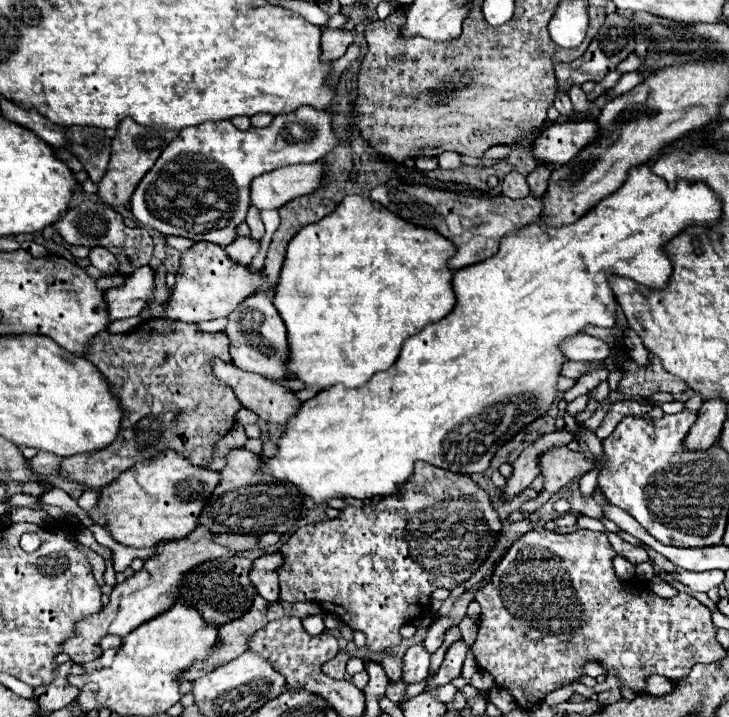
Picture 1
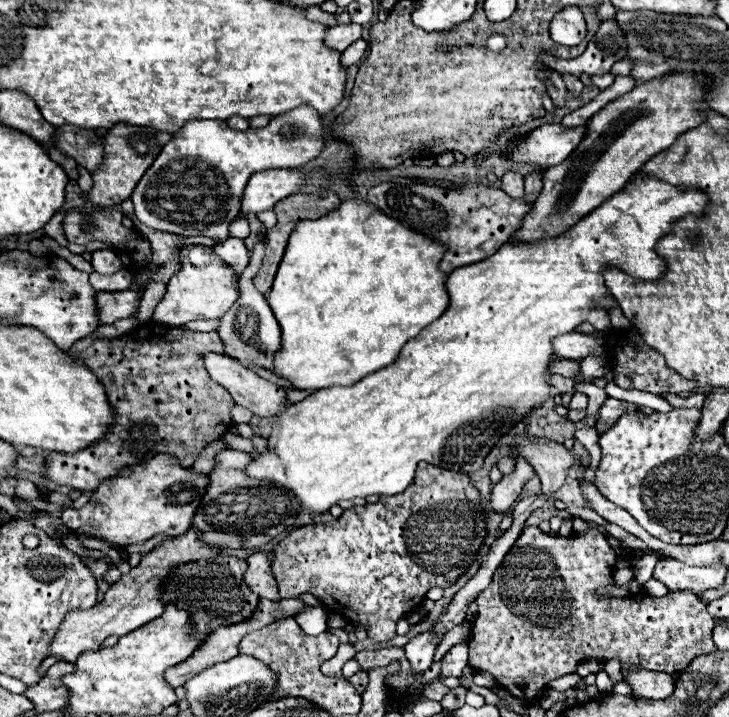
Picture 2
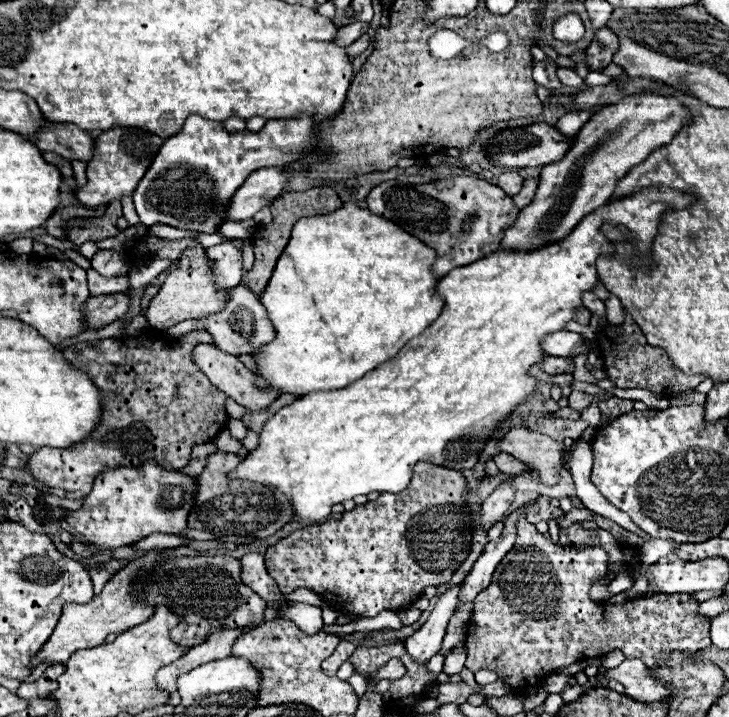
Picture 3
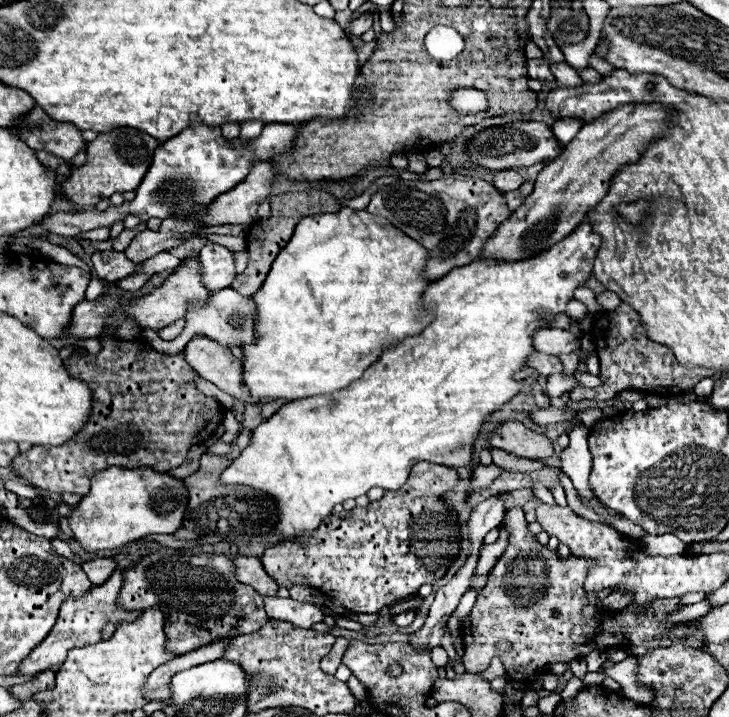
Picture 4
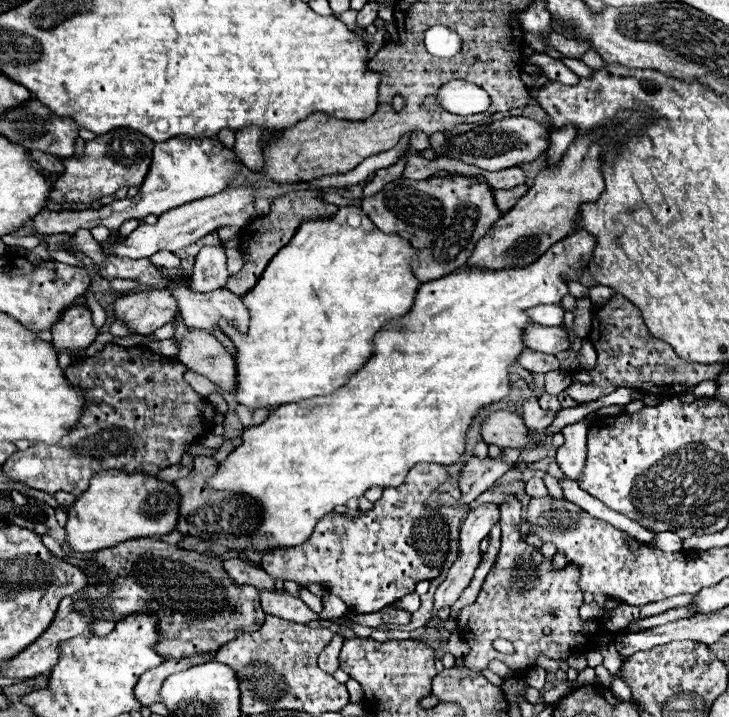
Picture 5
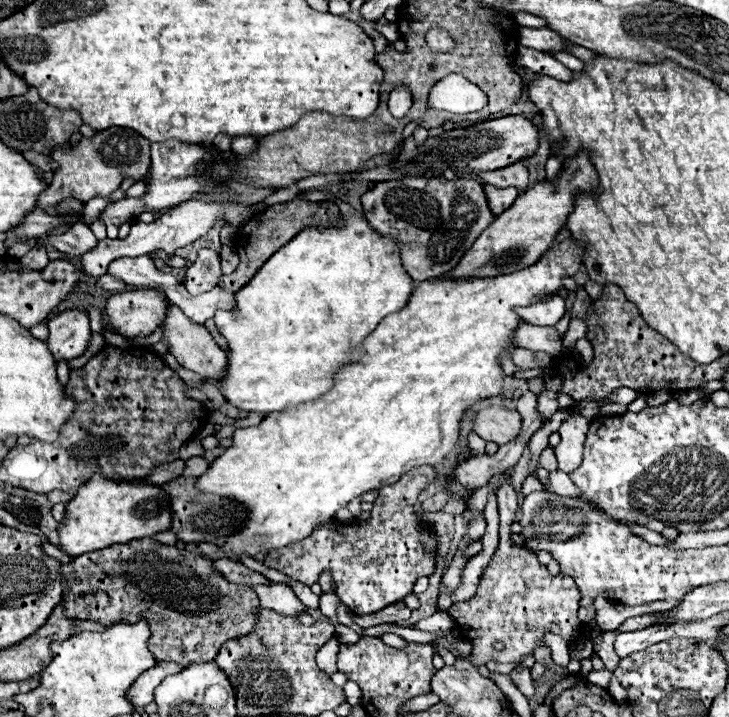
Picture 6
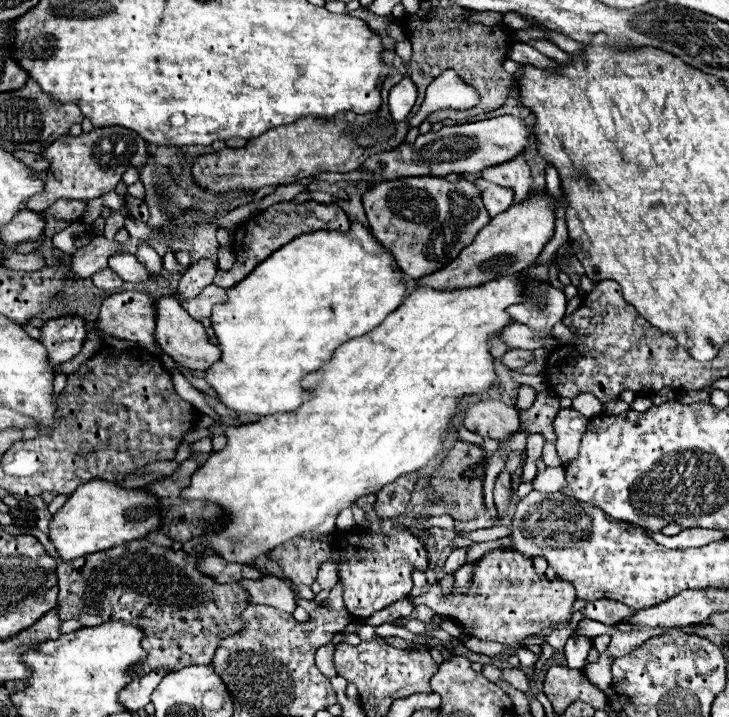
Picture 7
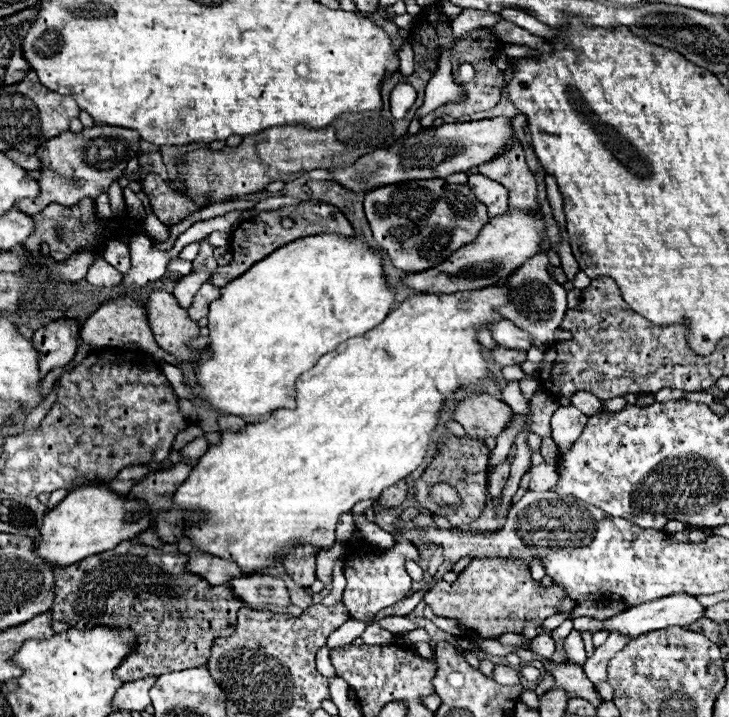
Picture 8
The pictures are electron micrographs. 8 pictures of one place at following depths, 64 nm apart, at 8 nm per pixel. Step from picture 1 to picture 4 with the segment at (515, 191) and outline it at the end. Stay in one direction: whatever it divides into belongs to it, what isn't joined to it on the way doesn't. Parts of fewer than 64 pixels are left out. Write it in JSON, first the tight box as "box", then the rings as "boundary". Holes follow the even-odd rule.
{"box":[494,170,524,192],"boundary":[[[516,170],[494,171],[494,186],[500,192],[514,192],[524,184],[524,178]]]}

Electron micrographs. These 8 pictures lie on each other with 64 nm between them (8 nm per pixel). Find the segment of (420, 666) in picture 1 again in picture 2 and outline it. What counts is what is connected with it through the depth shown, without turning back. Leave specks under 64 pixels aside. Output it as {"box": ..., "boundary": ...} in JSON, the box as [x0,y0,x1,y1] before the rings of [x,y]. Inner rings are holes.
{"box":[404,628,436,674],"boundary":[[[430,628],[428,632],[412,638],[406,644],[404,652],[406,652],[406,658],[408,658],[414,674],[418,674],[418,672],[424,674],[430,668],[432,656],[434,656],[434,650],[436,650],[436,644],[432,644],[432,638],[434,636],[432,636],[432,628]]]}

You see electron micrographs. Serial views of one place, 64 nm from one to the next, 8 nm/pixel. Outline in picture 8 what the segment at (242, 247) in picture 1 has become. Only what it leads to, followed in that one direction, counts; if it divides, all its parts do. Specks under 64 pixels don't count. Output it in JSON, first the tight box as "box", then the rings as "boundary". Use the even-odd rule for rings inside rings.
{"box":[174,268,210,308],"boundary":[[[196,268],[196,270],[192,270],[190,274],[186,274],[186,276],[182,276],[180,280],[178,280],[178,284],[174,286],[174,298],[180,302],[180,306],[184,306],[184,308],[188,308],[190,304],[192,304],[192,298],[194,298],[194,294],[200,290],[200,286],[202,284],[206,284],[210,280],[210,272],[206,270],[206,268]]]}

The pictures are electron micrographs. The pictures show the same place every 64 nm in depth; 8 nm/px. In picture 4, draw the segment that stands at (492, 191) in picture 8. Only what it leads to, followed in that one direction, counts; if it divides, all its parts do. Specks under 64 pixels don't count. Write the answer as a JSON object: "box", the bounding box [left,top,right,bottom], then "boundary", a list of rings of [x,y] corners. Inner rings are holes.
{"box":[504,182,534,210],"boundary":[[[524,182],[516,192],[508,192],[508,194],[504,194],[504,198],[506,198],[506,204],[512,208],[512,210],[516,210],[516,208],[520,208],[520,204],[524,204],[524,200],[528,198],[528,194],[532,192],[532,188],[534,188],[534,182]]]}

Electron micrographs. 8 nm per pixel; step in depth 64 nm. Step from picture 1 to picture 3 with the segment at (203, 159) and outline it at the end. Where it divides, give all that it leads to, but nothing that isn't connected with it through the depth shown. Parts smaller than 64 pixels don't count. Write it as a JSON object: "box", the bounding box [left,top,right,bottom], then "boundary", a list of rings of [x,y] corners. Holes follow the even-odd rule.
{"box":[134,116,314,234],"boundary":[[[190,116],[184,122],[184,128],[176,134],[170,136],[160,152],[156,154],[152,166],[140,180],[138,188],[134,190],[134,206],[140,216],[140,222],[144,226],[154,226],[154,224],[166,224],[172,228],[180,230],[190,230],[190,232],[204,232],[204,234],[216,234],[220,226],[226,222],[226,210],[228,202],[232,202],[232,196],[236,190],[246,182],[248,174],[260,168],[268,166],[278,166],[286,168],[302,158],[306,158],[312,152],[312,132],[314,132],[314,116],[294,116],[294,118],[280,118],[280,120],[268,120],[266,126],[260,132],[226,132],[220,122],[204,120],[202,116]]]}

